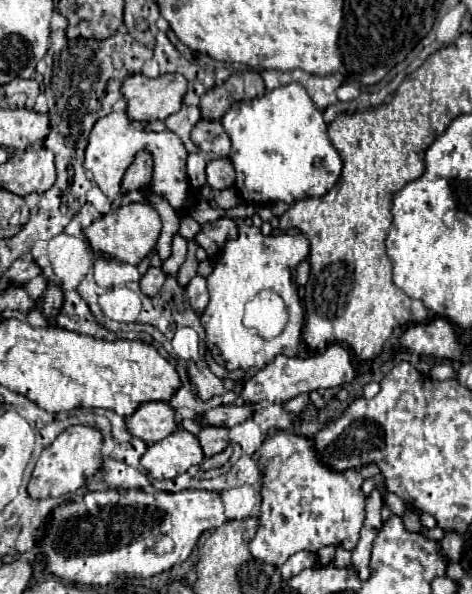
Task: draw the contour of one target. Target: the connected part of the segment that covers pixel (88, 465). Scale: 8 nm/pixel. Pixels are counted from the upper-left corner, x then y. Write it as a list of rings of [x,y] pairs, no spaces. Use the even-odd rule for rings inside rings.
[[[69,426],[63,434],[57,436],[57,440],[45,448],[35,464],[33,476],[27,486],[27,494],[33,500],[43,500],[43,498],[63,498],[79,490],[91,474],[95,474],[101,466],[101,434],[95,428],[89,426]]]

